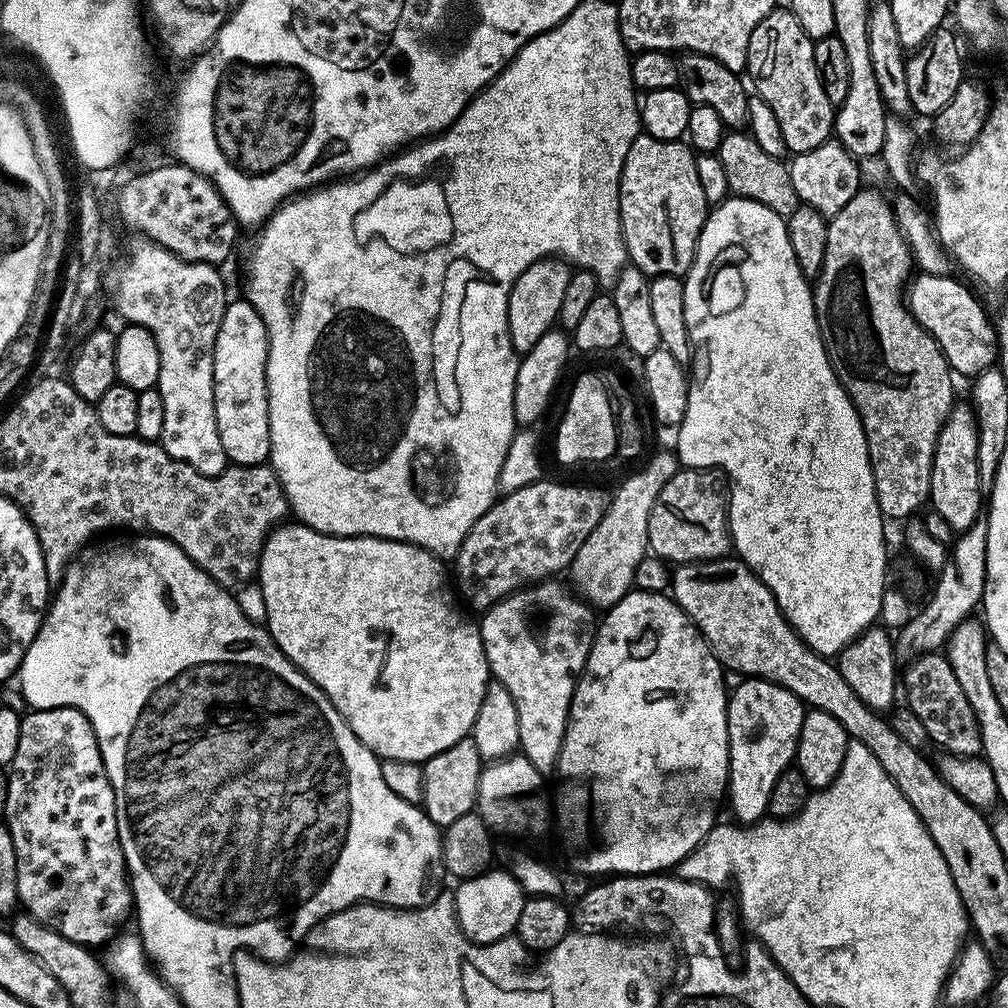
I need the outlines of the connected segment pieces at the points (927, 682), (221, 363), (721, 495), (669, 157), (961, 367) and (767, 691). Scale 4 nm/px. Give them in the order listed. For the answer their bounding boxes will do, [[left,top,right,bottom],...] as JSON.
[[902,654,981,758],[214,299,269,464],[648,467,732,565],[620,134,710,278],[906,272,994,378],[727,678,806,826]]

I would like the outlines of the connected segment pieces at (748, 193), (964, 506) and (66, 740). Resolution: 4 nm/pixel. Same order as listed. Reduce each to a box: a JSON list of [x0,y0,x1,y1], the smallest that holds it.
[[718,131,800,218],[931,403,982,534],[2,708,134,949]]

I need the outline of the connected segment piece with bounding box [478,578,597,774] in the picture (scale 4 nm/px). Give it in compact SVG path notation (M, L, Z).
M549 578L527 588L513 592L505 600L499 600L493 608L483 613L484 621L479 621L480 637L484 643L484 653L488 659L489 673L495 683L506 686L516 703L520 723L519 751L541 774L548 774L556 767L562 750L564 731L568 725L568 708L572 704L572 692L584 663L592 649L592 639L596 636L597 625L592 624L593 609L571 587L563 588Z

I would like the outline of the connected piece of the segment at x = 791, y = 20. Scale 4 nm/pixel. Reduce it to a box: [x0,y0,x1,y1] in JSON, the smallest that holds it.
[746,6,834,153]

